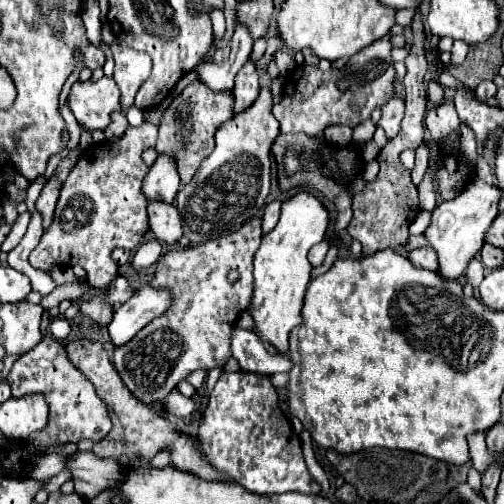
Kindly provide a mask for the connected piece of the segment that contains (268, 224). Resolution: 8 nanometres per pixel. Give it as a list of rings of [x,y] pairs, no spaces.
[[[271,201],[265,207],[265,213],[263,213],[263,233],[267,233],[267,229],[273,229],[277,225],[279,207],[281,207],[281,201]]]

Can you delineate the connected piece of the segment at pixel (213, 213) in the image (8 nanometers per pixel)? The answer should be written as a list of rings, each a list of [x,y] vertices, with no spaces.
[[[263,87],[253,107],[231,117],[217,129],[213,153],[203,159],[191,183],[177,193],[179,205],[193,203],[193,243],[217,239],[261,213],[269,195],[271,147],[279,135],[271,105],[271,91]]]

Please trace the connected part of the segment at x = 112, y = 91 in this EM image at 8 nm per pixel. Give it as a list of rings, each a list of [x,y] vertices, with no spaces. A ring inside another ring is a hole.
[[[113,77],[99,81],[77,81],[69,93],[67,105],[75,119],[87,129],[105,129],[109,125],[109,113],[119,111],[119,87]]]

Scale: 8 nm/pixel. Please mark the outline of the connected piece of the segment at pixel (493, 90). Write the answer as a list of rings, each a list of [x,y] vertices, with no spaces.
[[[483,80],[475,89],[475,94],[480,100],[492,98],[497,93],[497,87],[491,80]]]

